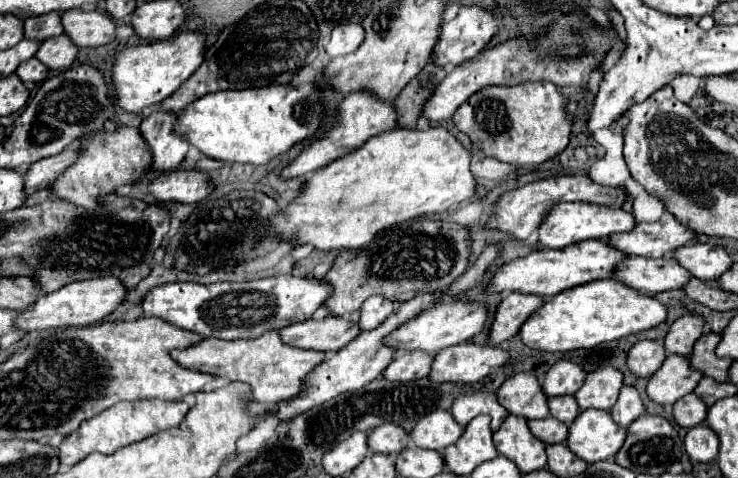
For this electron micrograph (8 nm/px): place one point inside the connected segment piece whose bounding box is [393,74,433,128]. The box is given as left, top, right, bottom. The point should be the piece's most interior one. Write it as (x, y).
(408, 104)

